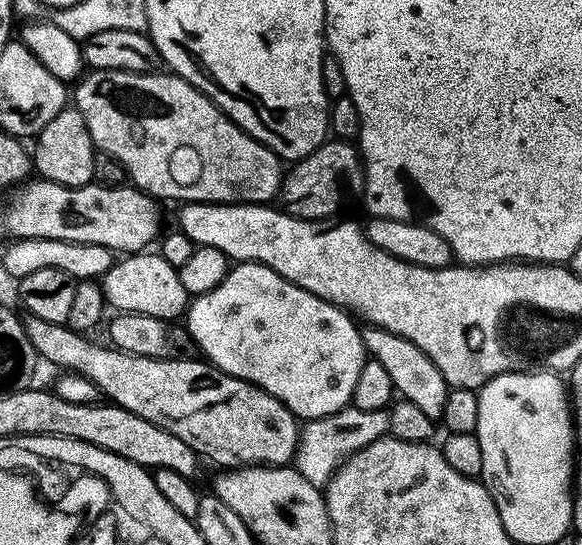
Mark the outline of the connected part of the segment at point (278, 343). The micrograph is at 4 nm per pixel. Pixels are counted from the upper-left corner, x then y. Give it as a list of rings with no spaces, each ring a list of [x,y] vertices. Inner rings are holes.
[[[241,264],[230,269],[228,276],[211,293],[192,299],[188,337],[197,341],[198,348],[205,353],[202,354],[204,361],[209,365],[267,391],[298,419],[316,420],[335,416],[352,403],[360,372],[367,361],[365,350],[361,347],[361,334],[353,327],[354,319],[344,309],[298,288],[291,288],[286,294],[281,290],[272,290],[273,281],[273,271],[263,265]],[[269,302],[273,305],[273,334],[269,334]],[[269,350],[277,354],[294,354],[297,359],[290,366],[285,362],[269,362]]]

